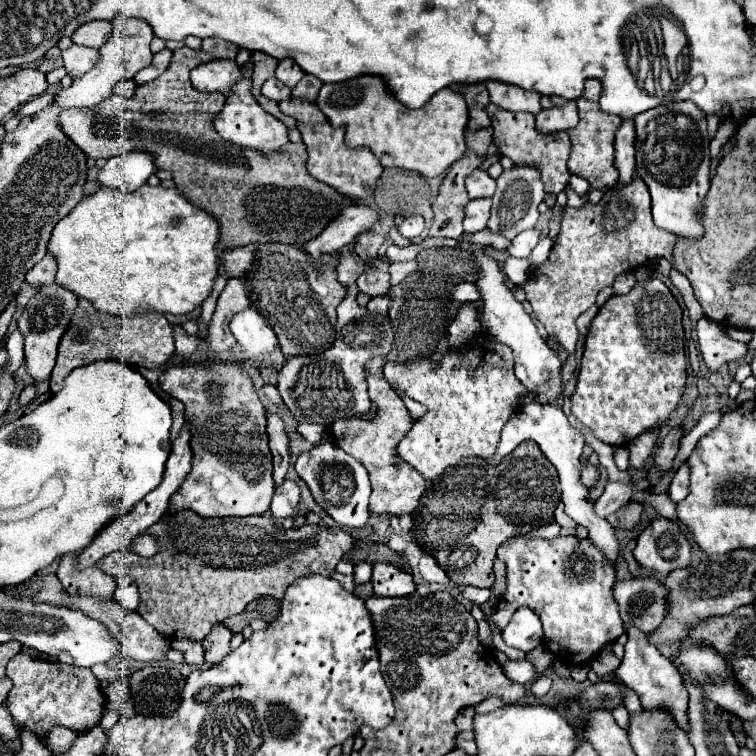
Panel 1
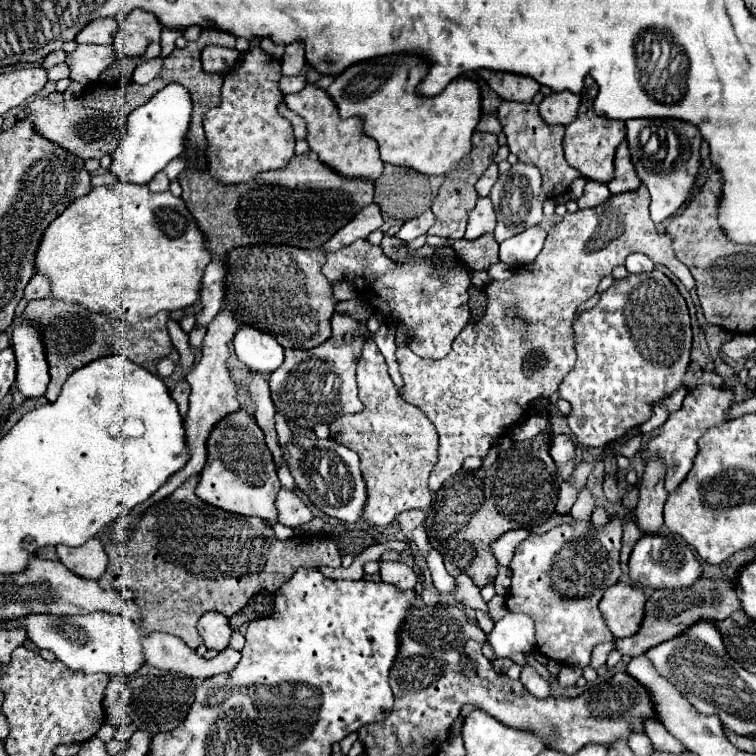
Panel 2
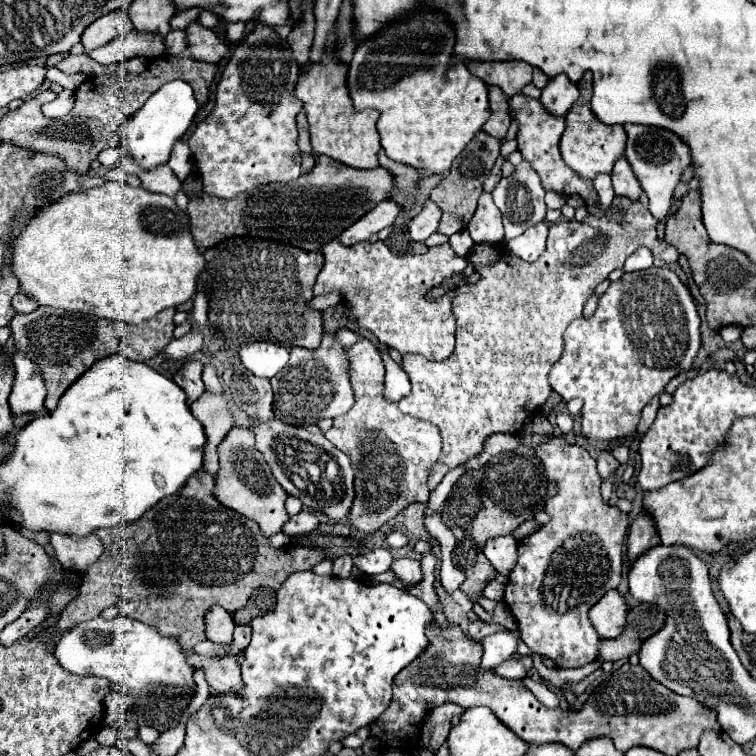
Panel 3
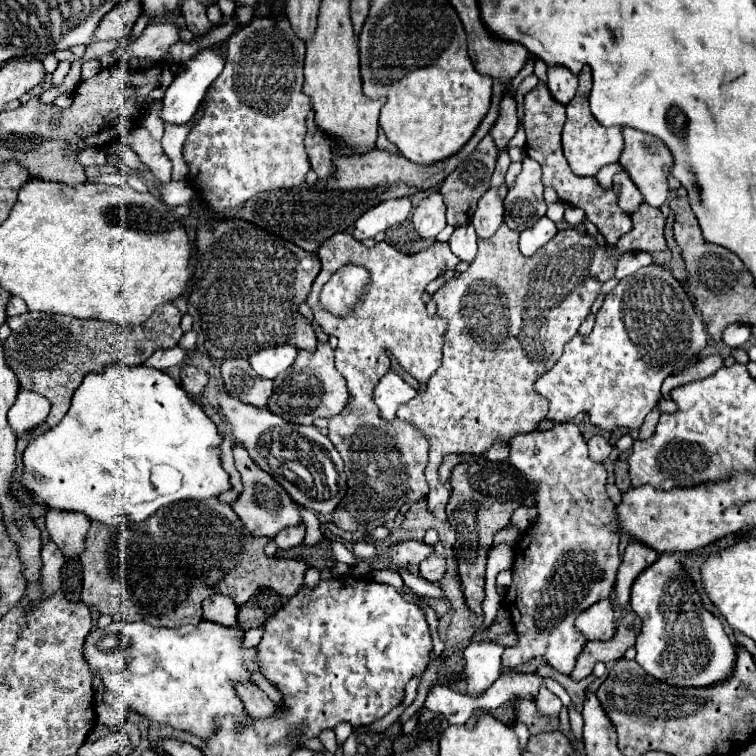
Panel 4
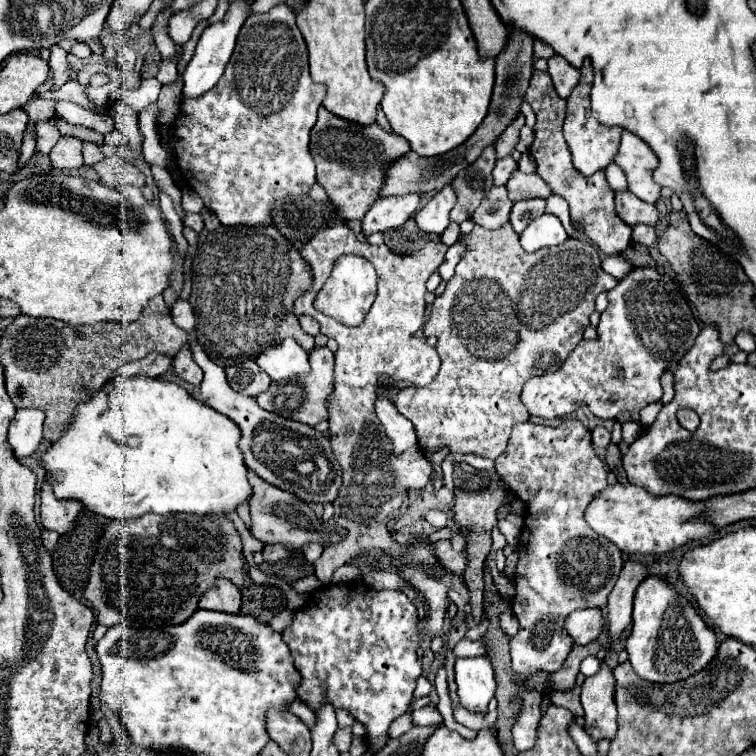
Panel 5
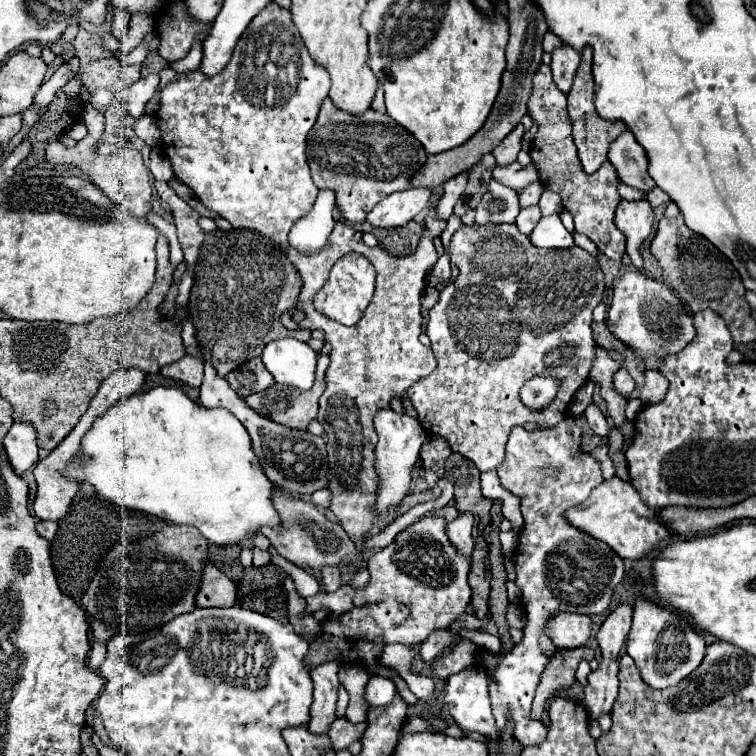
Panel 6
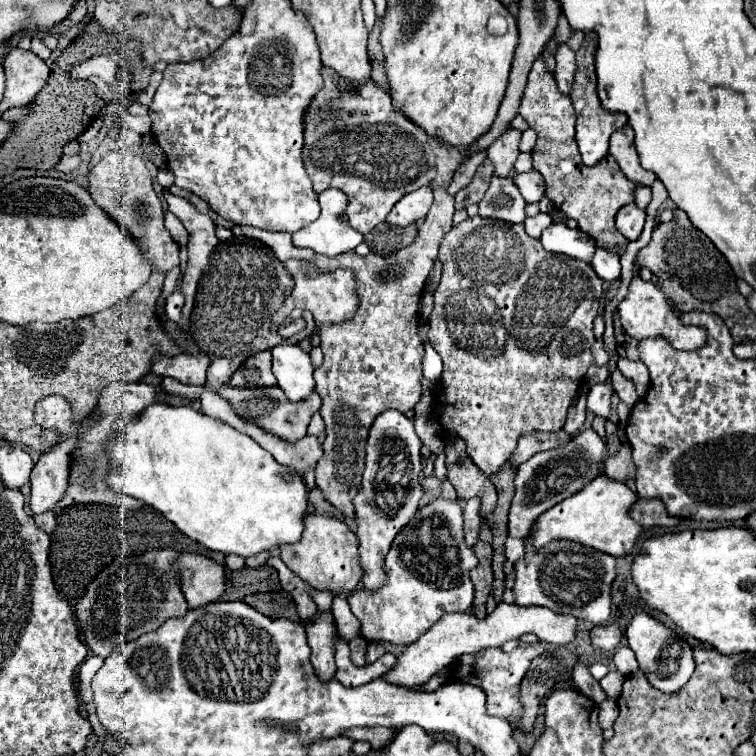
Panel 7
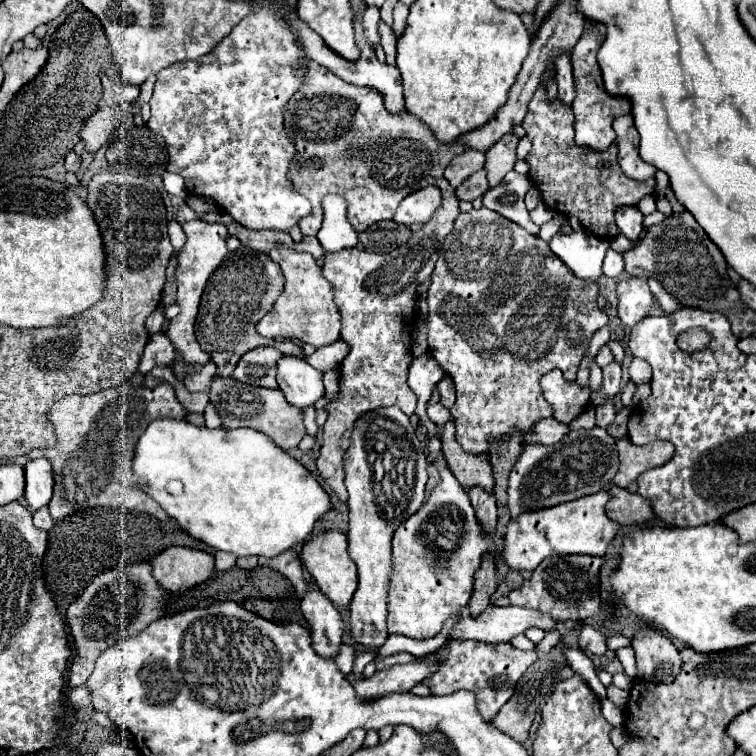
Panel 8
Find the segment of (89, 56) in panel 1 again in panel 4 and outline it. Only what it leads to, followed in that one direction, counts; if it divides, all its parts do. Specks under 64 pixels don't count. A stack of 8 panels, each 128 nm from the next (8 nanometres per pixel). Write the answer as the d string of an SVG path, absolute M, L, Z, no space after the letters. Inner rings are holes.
M152 22L144 28L144 32L132 40L132 42L122 42L116 50L114 50L114 56L122 62L128 62L132 58L148 58L148 60L162 60L168 52L168 48L180 40L178 38L180 30L172 24L172 22L166 22L162 26L162 22Z

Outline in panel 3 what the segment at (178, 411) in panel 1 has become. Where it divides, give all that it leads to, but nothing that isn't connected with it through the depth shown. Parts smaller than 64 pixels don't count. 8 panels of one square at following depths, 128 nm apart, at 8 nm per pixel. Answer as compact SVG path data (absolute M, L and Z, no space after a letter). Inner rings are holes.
M188 362L188 364L182 364L174 378L172 378L184 392L186 392L186 400L188 404L192 404L200 392L204 390L204 382L202 382L202 364L200 362Z

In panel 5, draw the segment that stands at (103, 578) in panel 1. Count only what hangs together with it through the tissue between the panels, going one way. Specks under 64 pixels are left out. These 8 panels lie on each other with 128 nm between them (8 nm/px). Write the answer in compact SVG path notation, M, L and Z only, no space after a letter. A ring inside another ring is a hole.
M52 484L42 486L42 506L40 520L46 530L54 530L58 534L66 534L74 528L74 522L82 510L82 504L76 500L56 500Z

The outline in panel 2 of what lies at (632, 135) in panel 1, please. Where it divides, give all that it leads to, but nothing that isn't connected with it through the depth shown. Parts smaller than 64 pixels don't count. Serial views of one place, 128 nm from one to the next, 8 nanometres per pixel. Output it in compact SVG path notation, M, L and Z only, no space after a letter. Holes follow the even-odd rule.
M622 140L622 144L616 150L614 168L616 168L616 176L614 176L614 180L608 182L608 190L612 194L630 192L630 190L636 190L640 186L640 178L636 176L636 170L632 166L630 152L628 152L628 142L626 140Z

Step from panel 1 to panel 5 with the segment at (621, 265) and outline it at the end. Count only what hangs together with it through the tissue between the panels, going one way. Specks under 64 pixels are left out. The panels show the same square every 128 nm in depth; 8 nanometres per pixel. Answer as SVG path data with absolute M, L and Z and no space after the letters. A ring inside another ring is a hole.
M504 224L498 230L474 226L462 242L468 244L470 250L458 262L456 274L446 282L444 292L436 296L430 320L424 326L424 336L434 336L438 340L436 350L442 360L440 372L424 388L402 388L394 400L398 412L414 424L418 444L428 462L432 454L442 448L496 460L508 444L512 426L530 418L530 412L520 402L526 380L552 372L564 364L572 348L582 340L584 328L590 324L588 318L594 312L594 298L604 290L612 290L618 282L602 270L598 248L578 238L568 238L560 246L528 254L520 248L518 234L512 226ZM636 224L632 228L632 242L640 242L644 246L652 246L656 242L658 234L654 226L646 226L646 224Z

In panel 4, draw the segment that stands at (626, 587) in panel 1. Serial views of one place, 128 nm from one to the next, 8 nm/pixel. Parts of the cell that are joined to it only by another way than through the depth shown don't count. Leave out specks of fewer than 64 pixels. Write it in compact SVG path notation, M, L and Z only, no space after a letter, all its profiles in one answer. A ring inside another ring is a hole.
M604 598L588 610L584 610L576 618L576 628L580 628L580 632L584 632L588 640L612 640L616 634L612 600Z

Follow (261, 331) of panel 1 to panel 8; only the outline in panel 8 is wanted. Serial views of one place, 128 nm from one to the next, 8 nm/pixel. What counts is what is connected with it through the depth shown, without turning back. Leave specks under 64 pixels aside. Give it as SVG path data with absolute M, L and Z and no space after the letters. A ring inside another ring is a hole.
M282 356L278 360L278 386L286 400L298 408L306 408L324 396L322 374L304 358Z

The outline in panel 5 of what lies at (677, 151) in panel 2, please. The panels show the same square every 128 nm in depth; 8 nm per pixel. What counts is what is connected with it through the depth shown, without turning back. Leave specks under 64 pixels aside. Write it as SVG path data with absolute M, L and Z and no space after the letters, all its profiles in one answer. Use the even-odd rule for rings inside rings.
M624 130L614 162L624 170L628 178L628 190L632 194L648 204L654 204L660 198L660 184L656 184L652 178L652 172L658 166L658 158L644 140Z

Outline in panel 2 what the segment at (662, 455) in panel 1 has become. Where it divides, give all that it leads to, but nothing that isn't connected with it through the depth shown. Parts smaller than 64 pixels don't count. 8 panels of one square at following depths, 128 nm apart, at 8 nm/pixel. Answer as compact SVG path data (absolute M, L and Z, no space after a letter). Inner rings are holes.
M654 458L648 460L642 482L640 482L640 502L636 506L636 516L642 532L658 534L664 526L662 508L668 498L668 490L664 488L666 466Z

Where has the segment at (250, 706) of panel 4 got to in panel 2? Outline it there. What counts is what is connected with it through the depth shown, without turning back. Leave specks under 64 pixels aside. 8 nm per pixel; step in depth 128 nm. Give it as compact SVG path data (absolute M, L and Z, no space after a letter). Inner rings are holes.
M140 632L140 644L142 644L142 652L144 652L144 660L148 666L154 666L154 668L162 668L162 670L174 670L174 672L182 672L190 678L196 678L196 680L206 680L208 676L216 676L216 674L224 674L224 672L230 672L238 660L240 660L240 652L236 652L234 648L224 648L216 658L212 660L206 660L202 656L196 656L194 650L190 650L182 640L176 640L174 636L168 636L168 634L162 634L162 632L150 632L150 634L142 634Z

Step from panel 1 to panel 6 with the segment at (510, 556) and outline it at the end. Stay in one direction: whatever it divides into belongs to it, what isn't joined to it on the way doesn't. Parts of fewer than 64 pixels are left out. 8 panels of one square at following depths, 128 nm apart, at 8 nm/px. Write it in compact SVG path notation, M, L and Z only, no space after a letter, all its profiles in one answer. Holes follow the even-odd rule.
M564 418L558 426L538 428L538 430L526 430L524 426L514 426L510 432L510 440L506 444L506 458L500 464L500 468L496 468L500 484L508 492L518 496L522 504L524 528L520 532L518 548L516 548L516 584L522 590L522 606L528 614L528 622L522 630L524 632L522 640L512 648L512 652L502 656L498 670L490 678L490 700L496 718L496 728L502 730L506 726L506 718L510 716L514 720L514 738L524 748L544 742L548 732L548 728L540 720L530 718L530 706L532 706L536 686L540 682L540 674L544 672L546 664L558 650L550 640L550 636L546 634L546 622L554 618L558 612L582 612L582 614L606 612L614 588L624 576L622 558L608 544L574 528L564 516L568 508L584 502L588 494L604 480L598 460L594 460L588 452L584 452L582 440L584 440L584 430L576 424L574 418Z

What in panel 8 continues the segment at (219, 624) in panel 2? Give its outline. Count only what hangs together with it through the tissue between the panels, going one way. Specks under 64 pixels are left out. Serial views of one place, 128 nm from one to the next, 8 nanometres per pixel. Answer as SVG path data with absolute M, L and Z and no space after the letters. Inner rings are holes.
M172 546L160 552L152 560L152 574L156 576L158 584L162 584L172 594L186 594L188 590L208 582L216 572L214 556L192 550Z

